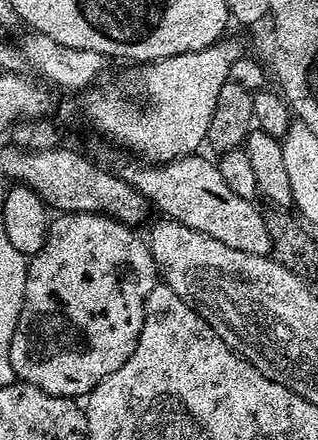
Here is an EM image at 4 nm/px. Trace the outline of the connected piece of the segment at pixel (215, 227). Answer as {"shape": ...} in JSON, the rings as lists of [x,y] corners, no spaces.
{"shape":[[[186,156],[162,164],[147,164],[130,159],[118,169],[118,174],[136,188],[153,208],[160,209],[165,218],[188,225],[229,248],[252,253],[253,256],[270,255],[273,247],[261,210],[258,211],[251,200],[231,191],[217,164],[200,156]]]}

